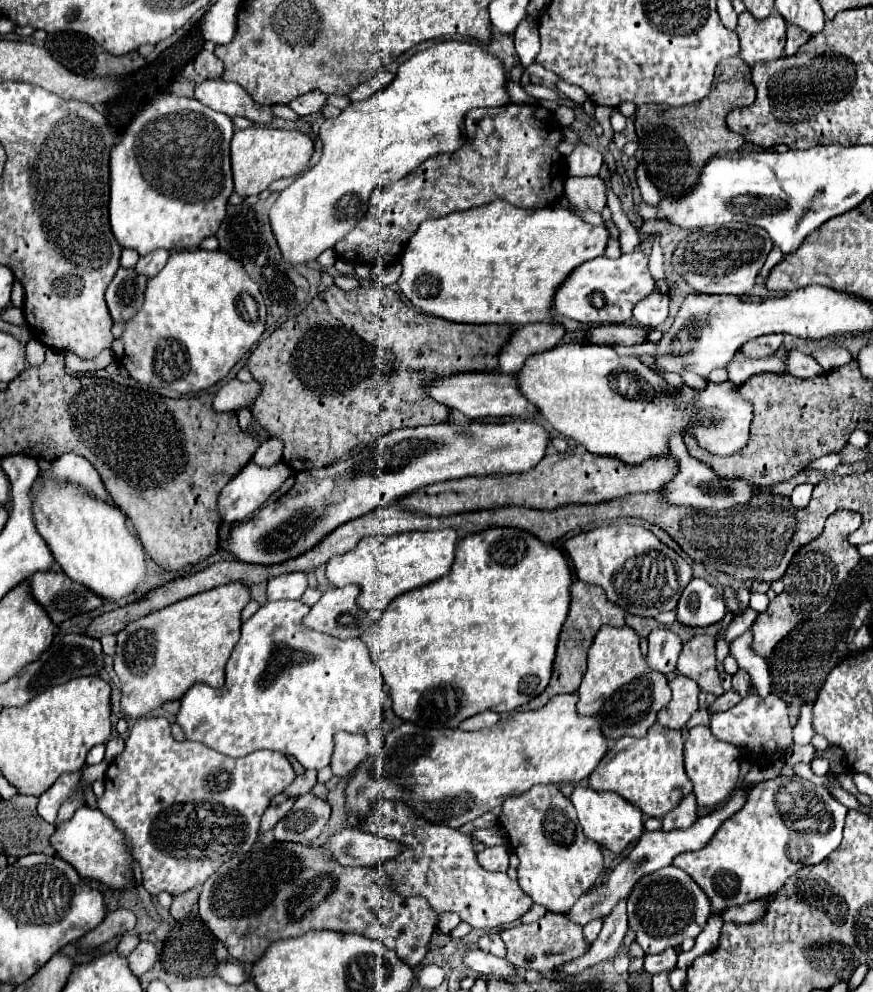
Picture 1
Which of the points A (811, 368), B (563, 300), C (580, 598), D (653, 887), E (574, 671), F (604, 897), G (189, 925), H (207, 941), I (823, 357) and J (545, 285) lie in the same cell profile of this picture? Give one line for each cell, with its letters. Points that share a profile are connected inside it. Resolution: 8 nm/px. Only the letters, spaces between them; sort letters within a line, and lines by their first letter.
A
B
C E
D
F
G H
I
J

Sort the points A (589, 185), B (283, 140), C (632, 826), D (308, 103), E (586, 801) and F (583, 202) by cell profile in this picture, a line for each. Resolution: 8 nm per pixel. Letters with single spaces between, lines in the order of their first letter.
A F
B
C E
D

